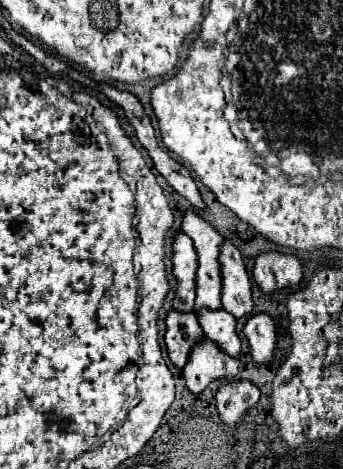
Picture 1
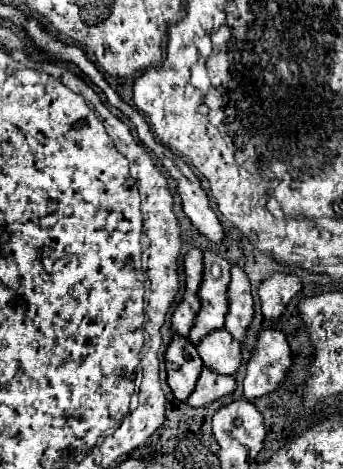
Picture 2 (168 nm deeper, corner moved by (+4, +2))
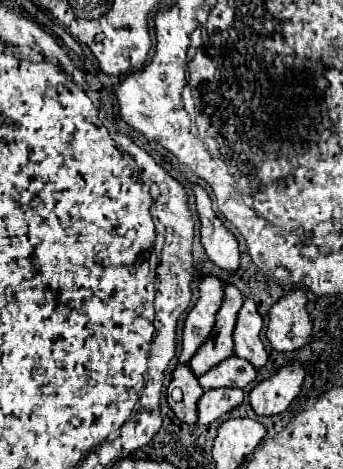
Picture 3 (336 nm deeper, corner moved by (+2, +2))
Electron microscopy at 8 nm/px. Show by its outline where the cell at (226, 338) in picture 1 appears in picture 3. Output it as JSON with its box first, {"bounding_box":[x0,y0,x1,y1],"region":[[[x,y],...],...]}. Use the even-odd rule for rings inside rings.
{"bounding_box":[198,356,256,390],"region":[[[230,356],[206,374],[198,378],[200,386],[204,390],[214,390],[214,388],[246,388],[252,380],[256,378],[256,368],[246,362],[244,358]]]}

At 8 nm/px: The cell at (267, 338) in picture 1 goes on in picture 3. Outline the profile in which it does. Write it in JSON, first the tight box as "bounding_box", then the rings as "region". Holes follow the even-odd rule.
{"bounding_box":[250,362,304,416],"region":[[[290,362],[268,380],[256,384],[250,392],[250,406],[258,416],[274,416],[284,412],[298,396],[304,382],[304,368]]]}

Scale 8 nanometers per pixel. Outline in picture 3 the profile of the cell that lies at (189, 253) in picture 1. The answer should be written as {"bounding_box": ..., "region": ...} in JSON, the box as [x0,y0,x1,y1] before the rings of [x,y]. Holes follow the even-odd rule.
{"bounding_box":[178,276,224,364],"region":[[[206,276],[200,282],[200,298],[190,310],[184,334],[182,334],[182,354],[178,358],[180,364],[188,364],[192,354],[210,338],[214,324],[216,324],[216,310],[220,310],[220,302],[224,300],[224,284],[214,278]]]}

